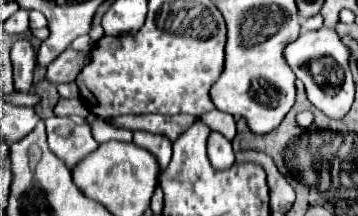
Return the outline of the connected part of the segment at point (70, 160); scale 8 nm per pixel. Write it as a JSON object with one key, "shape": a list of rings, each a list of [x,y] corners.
{"shape":[[[52,116],[46,120],[46,134],[50,150],[66,162],[68,168],[74,168],[78,160],[88,156],[98,148],[98,142],[90,134],[88,124],[74,124],[70,118]]]}

